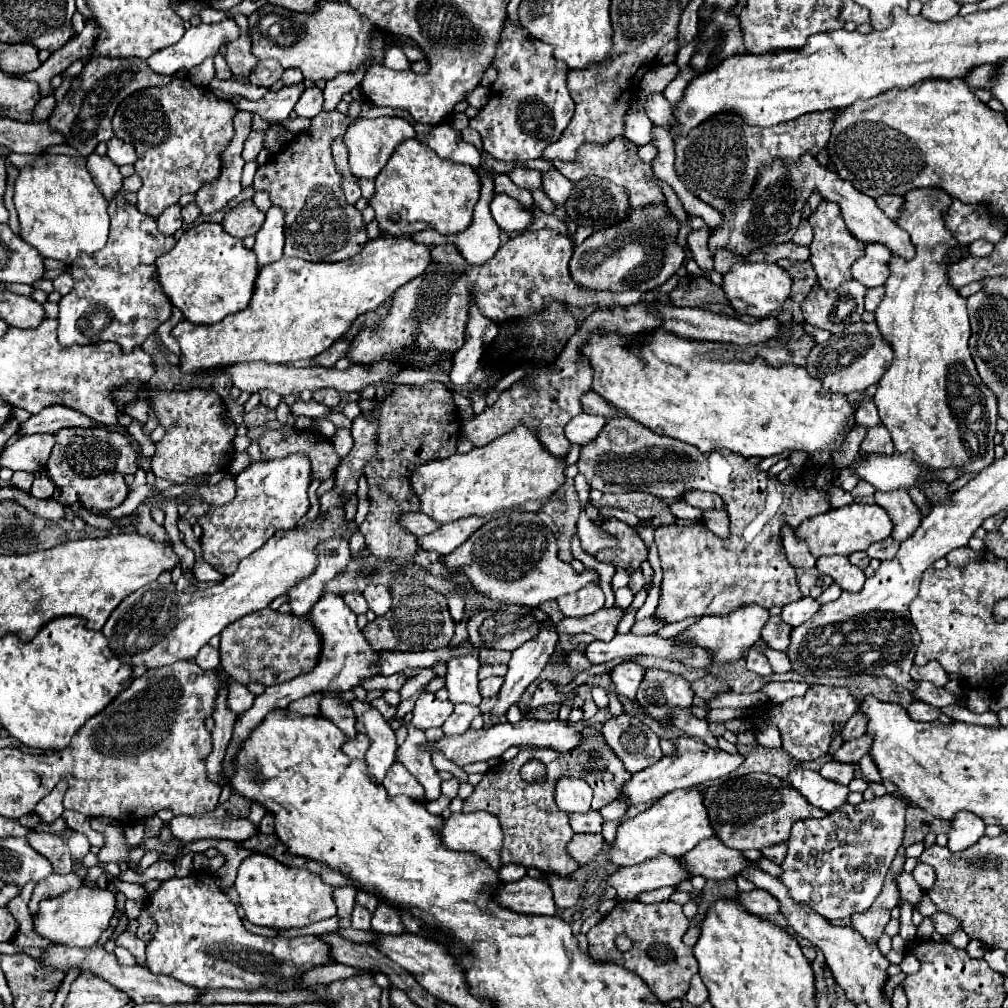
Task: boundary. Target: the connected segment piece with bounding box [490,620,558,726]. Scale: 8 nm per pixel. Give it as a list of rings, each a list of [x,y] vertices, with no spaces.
[[[552,620],[544,622],[538,640],[530,640],[530,644],[522,644],[522,648],[512,652],[512,660],[508,662],[508,674],[504,676],[504,684],[500,688],[498,700],[490,710],[490,724],[498,724],[502,716],[506,716],[512,704],[518,704],[524,690],[538,678],[542,668],[550,660],[550,652],[558,642],[558,636],[550,632]]]

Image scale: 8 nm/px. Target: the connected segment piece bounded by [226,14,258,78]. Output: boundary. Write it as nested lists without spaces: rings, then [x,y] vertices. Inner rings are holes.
[[[236,14],[234,20],[240,26],[240,38],[226,46],[226,60],[236,78],[248,78],[248,74],[254,68],[254,64],[258,62],[258,58],[250,52],[248,18],[244,14]]]

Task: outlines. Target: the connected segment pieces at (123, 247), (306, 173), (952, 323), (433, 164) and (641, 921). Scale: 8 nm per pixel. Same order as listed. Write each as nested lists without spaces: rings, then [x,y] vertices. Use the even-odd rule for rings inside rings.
[[[122,194],[110,202],[108,214],[112,220],[108,244],[70,264],[74,288],[60,300],[58,340],[64,346],[118,342],[124,352],[130,352],[132,348],[142,346],[144,340],[170,316],[166,296],[154,286],[154,274],[156,258],[170,252],[176,240],[162,234],[156,228],[156,218],[142,214]]]
[[[336,110],[332,112],[320,112],[312,118],[312,124],[306,132],[296,134],[292,140],[288,140],[276,154],[268,158],[268,162],[258,168],[254,176],[254,192],[268,192],[274,206],[284,210],[284,256],[302,258],[308,262],[340,262],[346,260],[362,250],[366,244],[366,224],[362,222],[362,214],[346,204],[344,190],[342,190],[342,174],[336,170],[334,158],[332,158],[332,140],[346,134],[350,126],[350,118],[346,114],[340,114]]]
[[[916,188],[904,194],[904,204],[896,224],[902,230],[908,230],[912,244],[916,246],[916,254],[912,260],[904,260],[900,256],[890,258],[890,276],[884,284],[884,296],[874,310],[874,320],[886,344],[894,350],[894,362],[888,372],[878,382],[878,390],[874,394],[874,404],[880,412],[882,424],[888,428],[896,452],[904,454],[908,450],[914,452],[914,462],[924,468],[940,470],[940,468],[958,468],[964,474],[980,472],[988,464],[994,462],[994,434],[996,434],[996,394],[980,380],[974,360],[968,350],[970,338],[970,322],[966,312],[966,298],[950,284],[948,268],[960,260],[950,258],[948,252],[952,248],[960,248],[964,254],[964,246],[960,246],[944,224],[944,214],[950,208],[952,198],[938,188]]]
[[[410,138],[410,140],[402,140],[402,144],[394,148],[390,160],[382,168],[382,172],[376,176],[376,192],[368,200],[368,204],[374,208],[380,230],[390,236],[414,234],[428,228],[440,234],[458,234],[470,226],[472,212],[478,198],[480,198],[480,178],[474,168],[470,168],[468,164],[442,160],[434,150],[426,150],[424,144]]]
[[[624,902],[626,906],[616,906],[608,916],[604,916],[586,936],[588,948],[594,962],[612,962],[624,966],[638,974],[658,996],[660,1002],[670,1002],[676,998],[684,998],[690,986],[690,978],[698,972],[698,962],[690,946],[682,942],[684,932],[690,926],[690,920],[684,916],[682,906],[676,902],[658,902],[658,904],[642,904],[642,902]],[[616,936],[628,936],[632,940],[632,948],[628,952],[620,952],[616,948]]]

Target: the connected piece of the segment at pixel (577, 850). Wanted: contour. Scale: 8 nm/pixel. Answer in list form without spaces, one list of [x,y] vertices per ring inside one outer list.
[[[574,834],[568,842],[568,854],[580,864],[588,864],[602,850],[602,834]]]

